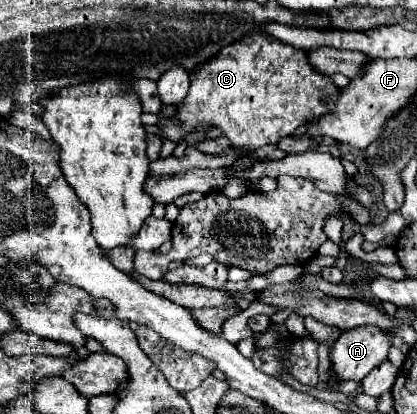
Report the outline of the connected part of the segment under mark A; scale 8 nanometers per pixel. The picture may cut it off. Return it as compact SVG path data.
M357 327L341 331L335 339L329 359L331 371L341 381L363 381L377 363L387 359L391 339L377 327Z

